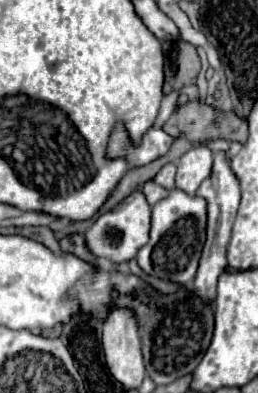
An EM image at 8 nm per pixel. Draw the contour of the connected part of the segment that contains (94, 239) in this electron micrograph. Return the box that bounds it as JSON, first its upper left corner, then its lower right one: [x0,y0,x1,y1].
[86,189,150,263]

